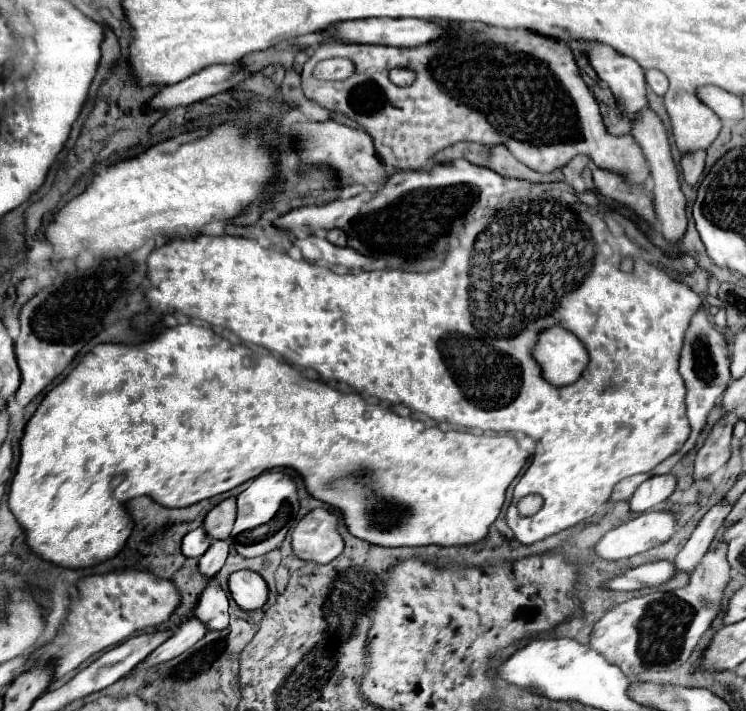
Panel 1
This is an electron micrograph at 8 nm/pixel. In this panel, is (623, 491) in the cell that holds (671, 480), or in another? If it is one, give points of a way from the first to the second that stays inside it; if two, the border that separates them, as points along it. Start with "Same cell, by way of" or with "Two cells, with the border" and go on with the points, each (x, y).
Two cells, with the border (629, 502), (633, 498), (633, 493), (635, 493), (635, 491), (645, 481), (648, 481), (651, 477), (654, 476)

